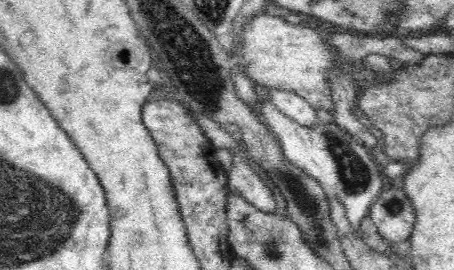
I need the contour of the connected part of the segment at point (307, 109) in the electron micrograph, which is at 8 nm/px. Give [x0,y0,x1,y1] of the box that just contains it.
[269,88,318,127]

